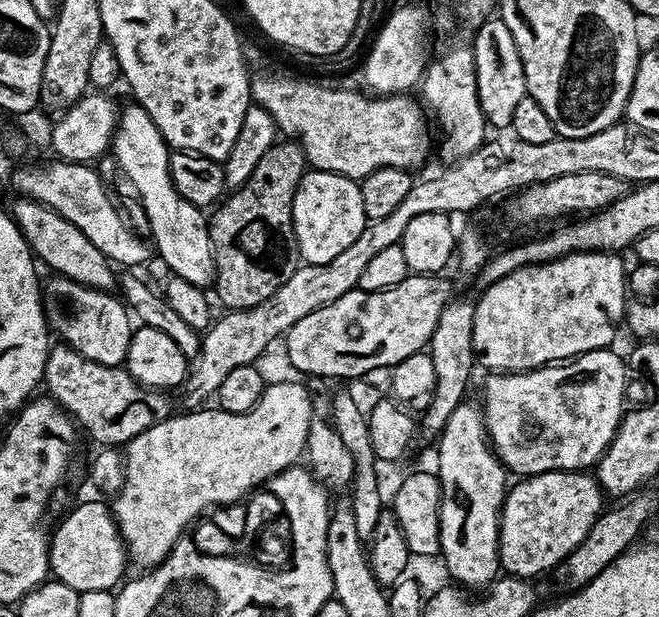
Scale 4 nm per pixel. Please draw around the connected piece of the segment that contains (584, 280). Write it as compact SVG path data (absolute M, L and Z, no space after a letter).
M574 252L571 256L563 256L560 260L551 260L549 264L533 264L530 268L523 268L498 282L487 285L483 289L480 300L475 301L476 313L474 314L474 354L479 367L492 368L493 373L503 374L505 372L531 372L533 368L551 366L557 362L567 362L583 352L593 352L596 348L608 348L611 340L616 336L616 327L621 327L626 316L626 297L628 295L628 281L626 279L626 268L619 260L619 255L606 252Z

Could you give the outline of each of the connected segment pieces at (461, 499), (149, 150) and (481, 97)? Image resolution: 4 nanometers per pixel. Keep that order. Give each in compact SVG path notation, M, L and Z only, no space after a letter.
M462 402L446 418L446 426L440 431L436 448L436 464L440 478L440 556L457 585L465 589L483 589L497 579L500 566L500 509L510 487L510 476L500 459L492 451L484 431L484 421L479 407Z
M128 102L125 108L119 109L110 152L115 157L117 166L137 191L136 199L144 208L145 218L148 220L147 231L152 234L151 243L154 245L155 255L157 252L164 259L164 264L172 276L186 278L186 282L191 284L211 285L216 263L212 260L212 243L208 233L209 217L196 205L182 198L182 194L178 194L178 190L172 185L168 174L170 149L158 126L154 126L150 114L146 114L141 104Z
M489 18L475 29L476 37L470 40L478 102L482 106L484 119L493 129L507 129L514 118L514 109L526 95L522 58L518 54L518 46L514 46L514 34L506 30L506 22L499 18Z

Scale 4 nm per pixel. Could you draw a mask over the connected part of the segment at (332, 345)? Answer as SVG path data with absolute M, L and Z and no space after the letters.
M410 274L405 280L398 282L398 286L390 286L386 290L353 290L342 294L342 298L306 314L306 318L298 318L298 322L288 328L282 340L282 345L288 351L287 363L300 374L325 378L341 376L344 380L356 380L375 368L390 370L395 364L402 362L402 358L410 358L410 354L425 351L429 347L438 326L438 318L454 296L451 282L443 280L444 278L440 274Z

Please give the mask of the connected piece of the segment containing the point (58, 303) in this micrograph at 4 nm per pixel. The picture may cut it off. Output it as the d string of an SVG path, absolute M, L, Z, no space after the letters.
M55 274L49 275L49 280L46 279L42 284L42 303L44 305L44 319L48 321L49 329L53 333L56 332L60 335L59 339L63 341L64 344L73 348L73 350L77 351L78 354L84 355L88 359L92 359L94 362L104 363L108 367L118 367L121 366L127 361L128 358L128 347L130 346L130 342L132 341L132 334L134 331L134 320L130 315L129 309L126 307L123 299L120 299L117 295L114 295L112 292L103 292L102 290L98 290L97 288L91 288L90 286L82 286L78 282L74 282L70 278L66 278L65 276L57 276Z

